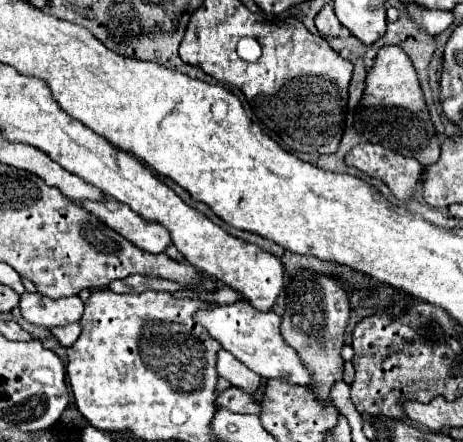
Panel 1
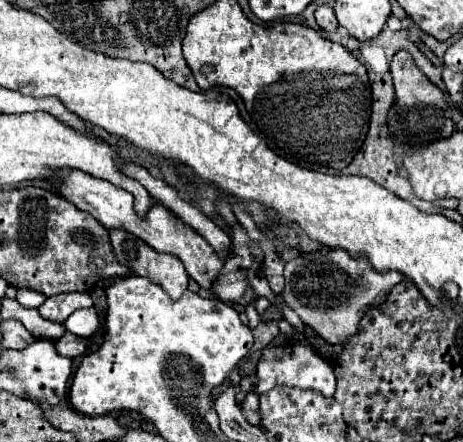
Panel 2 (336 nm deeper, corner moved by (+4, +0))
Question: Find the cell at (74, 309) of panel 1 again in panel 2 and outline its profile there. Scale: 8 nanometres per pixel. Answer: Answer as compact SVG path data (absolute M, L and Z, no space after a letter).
M67 292L67 294L49 296L39 306L39 314L47 320L53 320L53 322L65 322L69 318L69 314L73 314L75 310L85 308L85 306L93 306L93 300L89 294Z

